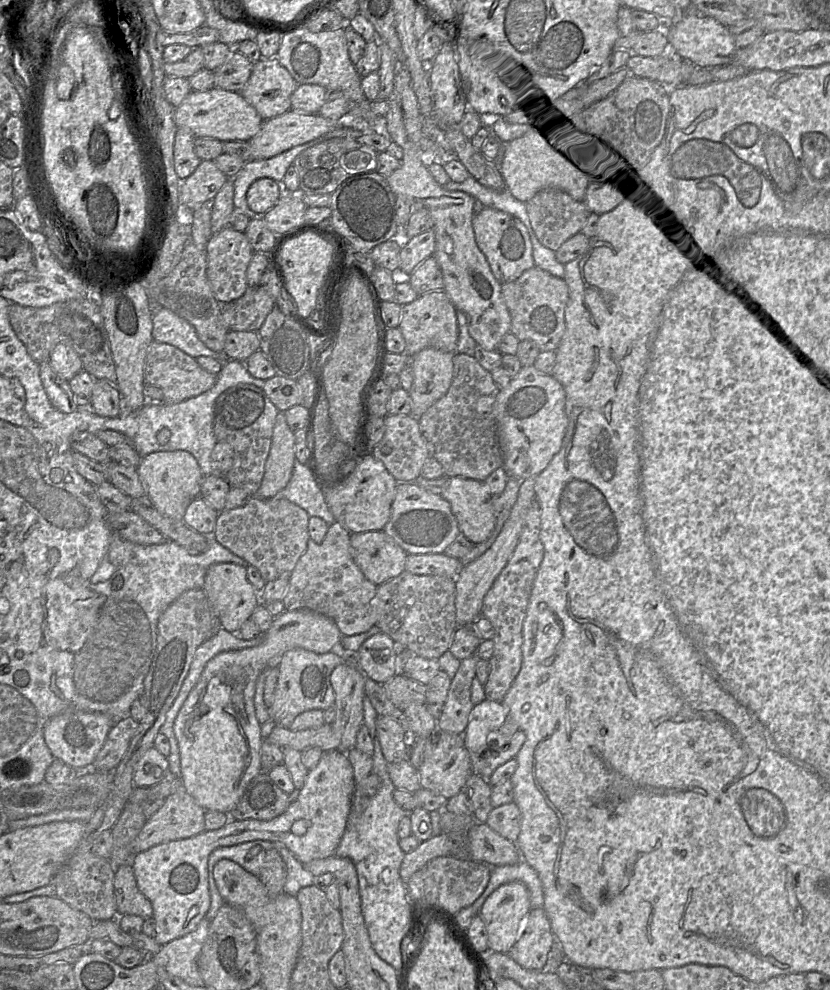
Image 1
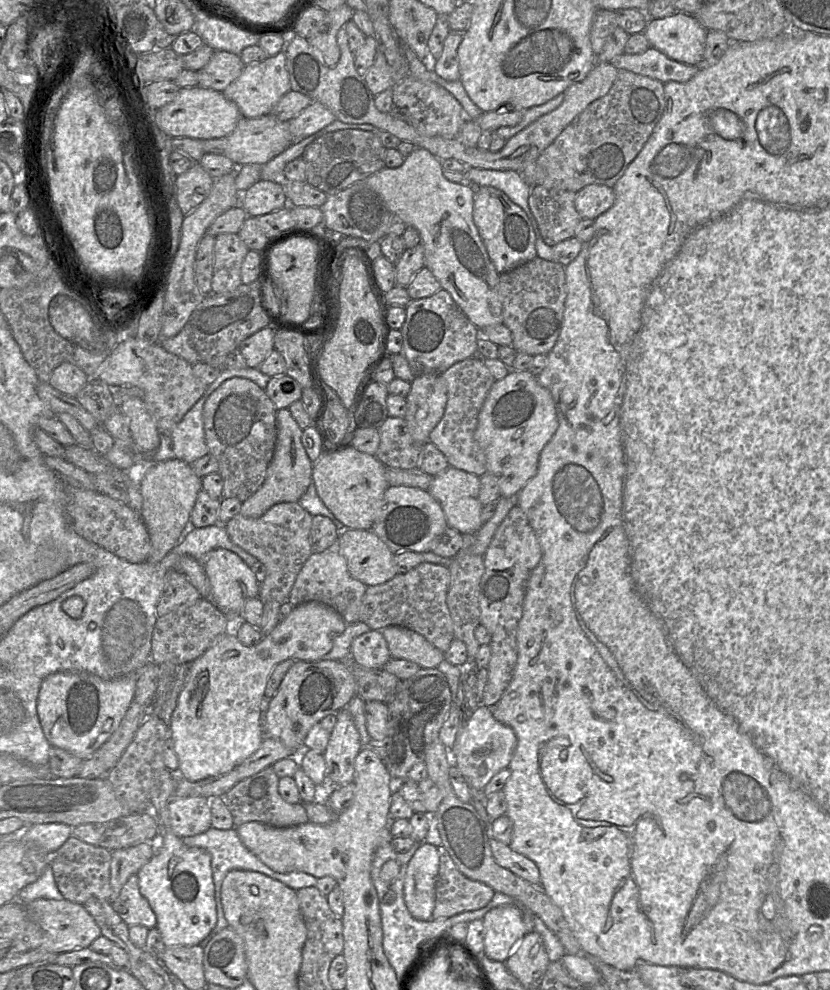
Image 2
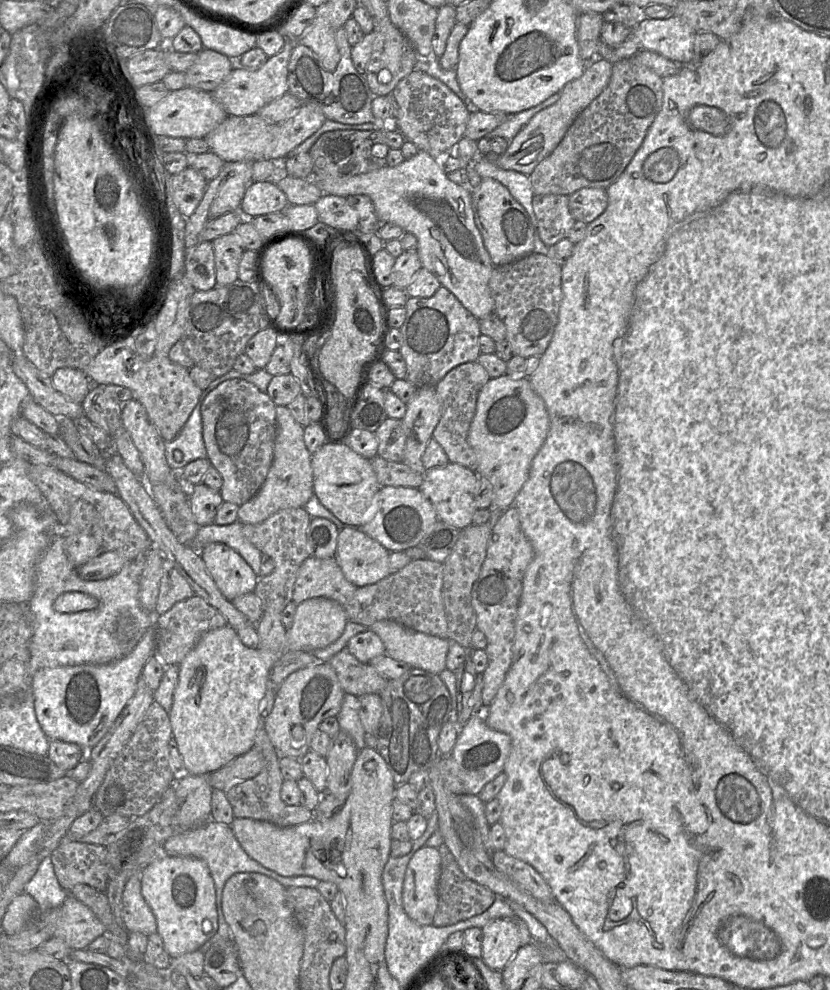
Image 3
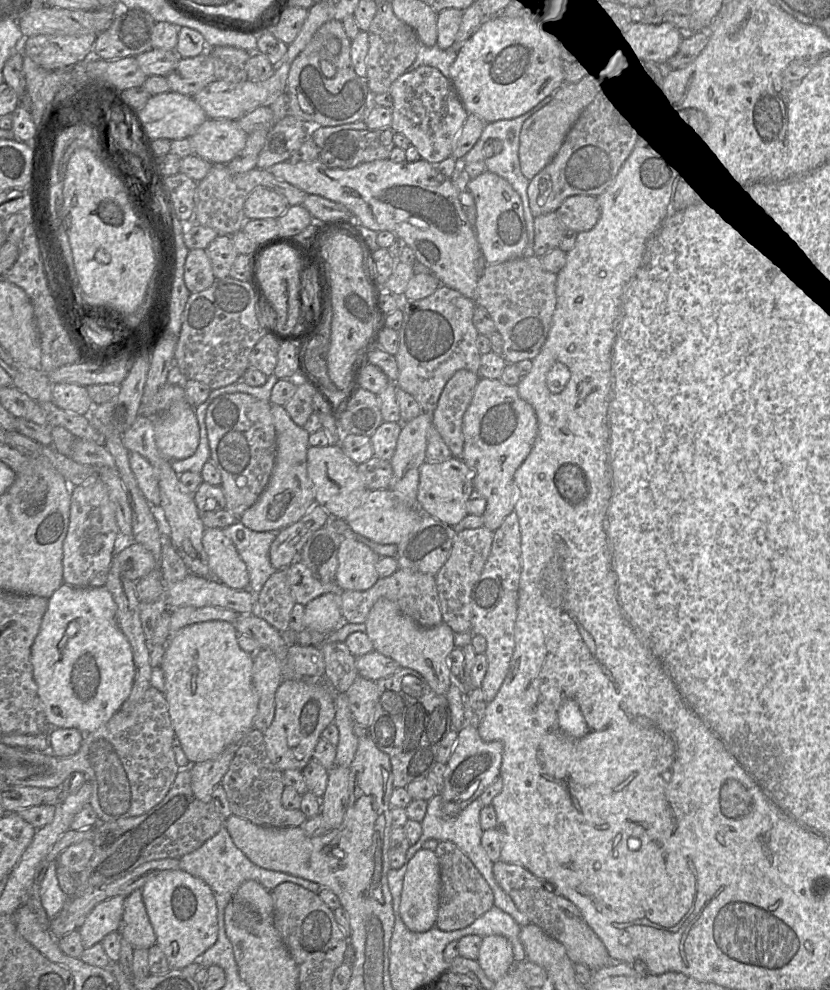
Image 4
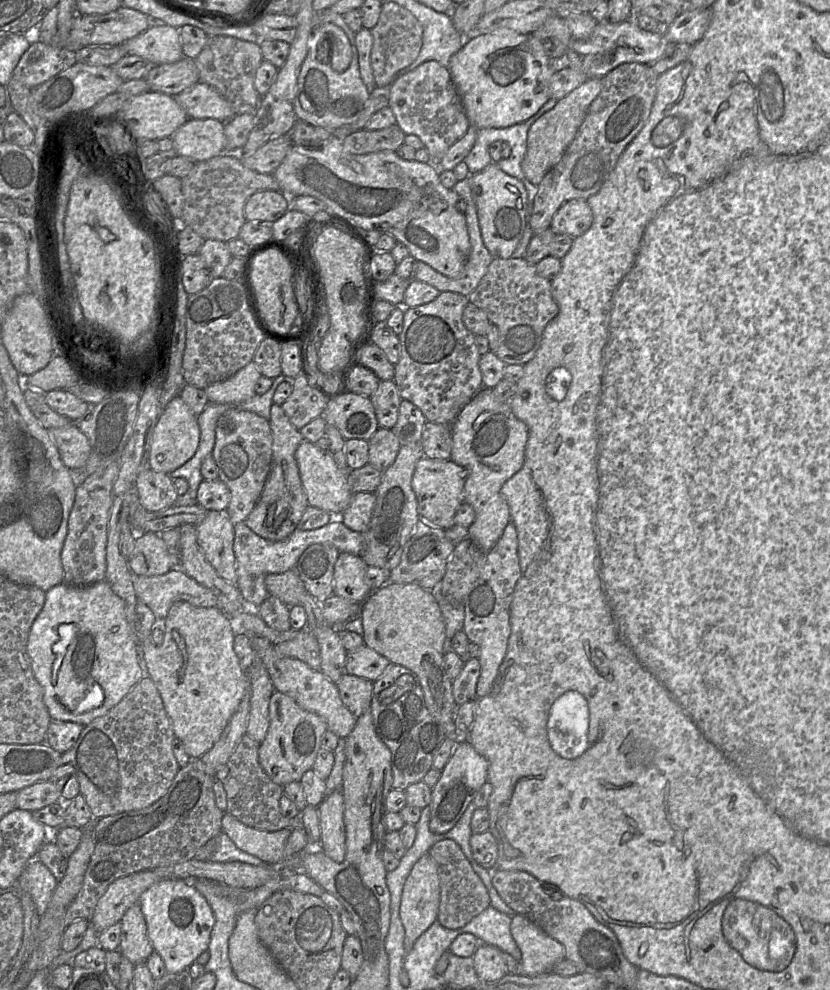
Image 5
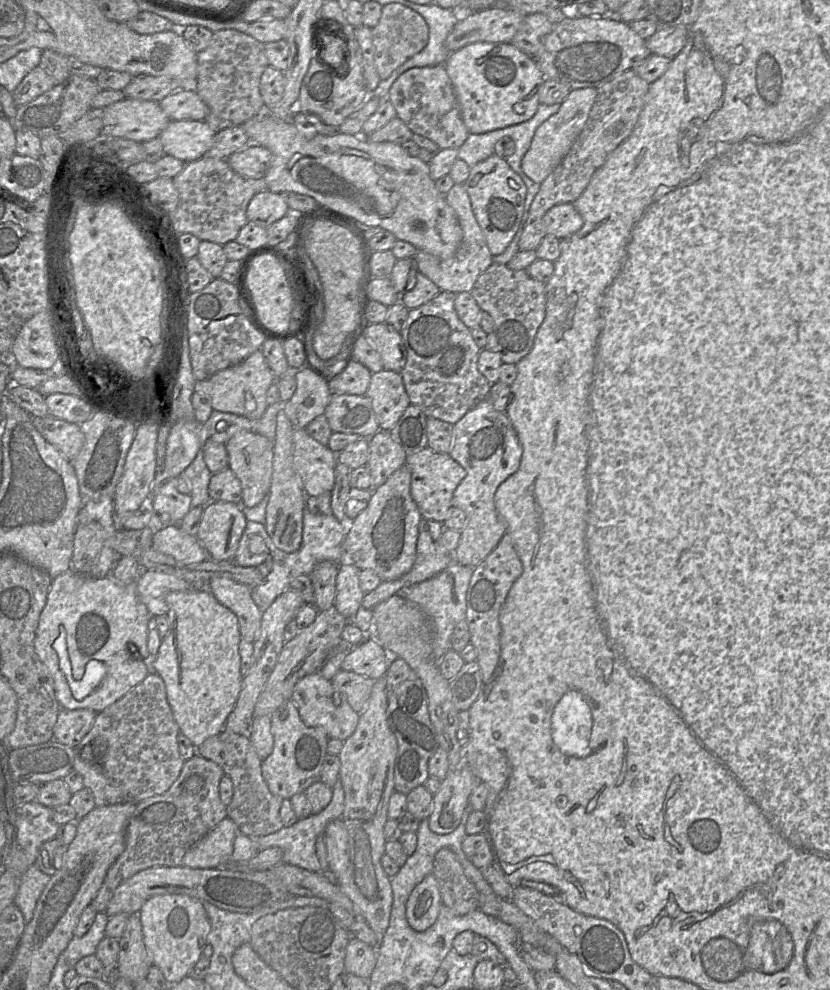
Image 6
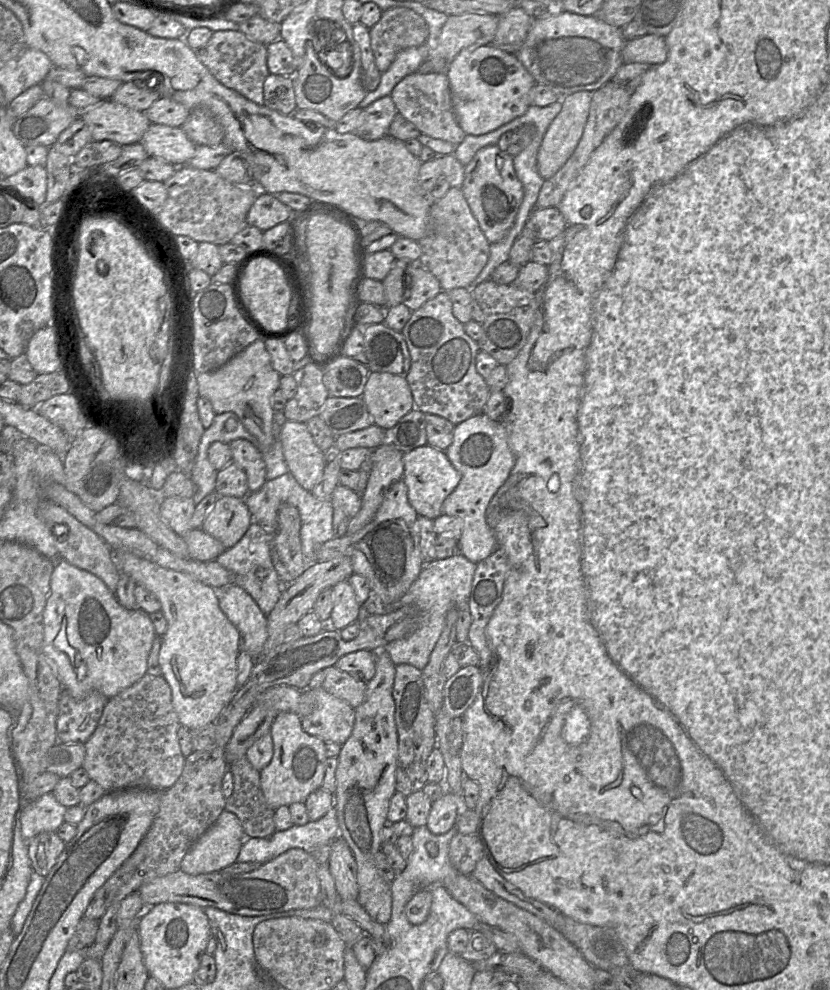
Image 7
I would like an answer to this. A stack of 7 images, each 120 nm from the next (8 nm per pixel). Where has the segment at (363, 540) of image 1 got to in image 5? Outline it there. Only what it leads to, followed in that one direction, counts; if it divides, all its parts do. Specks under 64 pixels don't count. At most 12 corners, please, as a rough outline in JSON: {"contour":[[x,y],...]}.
{"contour":[[340,552],[334,593],[363,603],[373,591],[359,555]]}

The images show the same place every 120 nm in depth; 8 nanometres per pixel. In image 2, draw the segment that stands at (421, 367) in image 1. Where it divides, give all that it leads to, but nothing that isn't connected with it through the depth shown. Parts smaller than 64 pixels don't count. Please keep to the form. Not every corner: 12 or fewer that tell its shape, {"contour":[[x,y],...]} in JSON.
{"contour":[[442,373],[415,374],[404,419],[426,443],[443,417]]}

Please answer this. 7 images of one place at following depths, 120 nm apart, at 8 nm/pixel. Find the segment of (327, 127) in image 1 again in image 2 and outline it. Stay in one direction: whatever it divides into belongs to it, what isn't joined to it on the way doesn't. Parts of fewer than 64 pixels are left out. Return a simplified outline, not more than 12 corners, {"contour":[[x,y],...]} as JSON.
{"contour":[[242,117],[224,155],[264,165],[294,143],[289,121]]}

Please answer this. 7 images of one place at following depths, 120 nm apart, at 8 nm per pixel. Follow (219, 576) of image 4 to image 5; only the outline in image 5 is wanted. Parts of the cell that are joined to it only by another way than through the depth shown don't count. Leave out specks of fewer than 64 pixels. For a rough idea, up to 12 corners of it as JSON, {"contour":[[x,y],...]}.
{"contour":[[208,511],[198,545],[236,584],[235,530],[227,511]]}

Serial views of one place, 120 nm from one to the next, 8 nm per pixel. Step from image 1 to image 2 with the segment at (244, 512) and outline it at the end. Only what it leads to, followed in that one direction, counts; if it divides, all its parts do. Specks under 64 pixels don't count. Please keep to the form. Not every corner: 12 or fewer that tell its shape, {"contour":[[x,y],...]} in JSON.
{"contour":[[298,502],[224,524],[265,566],[258,596],[288,602],[312,553],[312,516]]}

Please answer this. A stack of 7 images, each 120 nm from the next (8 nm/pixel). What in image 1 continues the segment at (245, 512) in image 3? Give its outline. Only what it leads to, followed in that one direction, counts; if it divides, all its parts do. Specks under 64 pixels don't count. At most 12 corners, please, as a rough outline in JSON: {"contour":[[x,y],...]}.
{"contour":[[279,411],[264,475],[253,496],[269,499],[288,484],[295,436]]}

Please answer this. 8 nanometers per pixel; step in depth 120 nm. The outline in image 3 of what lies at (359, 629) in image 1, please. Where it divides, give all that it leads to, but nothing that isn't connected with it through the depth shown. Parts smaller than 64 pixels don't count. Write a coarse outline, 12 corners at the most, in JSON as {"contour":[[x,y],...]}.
{"contour":[[309,556],[292,602],[324,597],[345,605],[357,587],[335,557]]}

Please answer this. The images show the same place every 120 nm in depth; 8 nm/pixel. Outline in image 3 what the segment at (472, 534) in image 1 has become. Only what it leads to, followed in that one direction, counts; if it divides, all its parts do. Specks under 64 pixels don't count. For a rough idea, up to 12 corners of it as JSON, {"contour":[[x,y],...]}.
{"contour":[[460,464],[424,470],[418,488],[438,520],[472,524],[479,476]]}

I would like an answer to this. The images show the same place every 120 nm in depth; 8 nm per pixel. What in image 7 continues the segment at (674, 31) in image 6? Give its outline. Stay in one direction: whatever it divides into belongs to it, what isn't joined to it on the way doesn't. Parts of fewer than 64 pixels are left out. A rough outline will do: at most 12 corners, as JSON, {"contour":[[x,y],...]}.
{"contour":[[665,37],[627,40],[623,64],[660,65],[668,56]]}

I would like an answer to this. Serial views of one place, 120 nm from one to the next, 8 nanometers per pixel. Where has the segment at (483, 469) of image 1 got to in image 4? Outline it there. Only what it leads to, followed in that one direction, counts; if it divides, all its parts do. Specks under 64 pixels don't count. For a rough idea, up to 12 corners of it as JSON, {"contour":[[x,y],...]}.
{"contour":[[456,371],[431,414],[432,425],[457,459],[463,416],[479,379]]}

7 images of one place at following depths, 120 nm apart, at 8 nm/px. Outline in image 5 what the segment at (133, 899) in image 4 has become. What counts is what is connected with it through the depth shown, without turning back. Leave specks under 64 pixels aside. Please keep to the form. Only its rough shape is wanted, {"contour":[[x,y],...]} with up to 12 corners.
{"contour":[[139,902],[121,920],[119,951],[135,966],[154,951]]}

